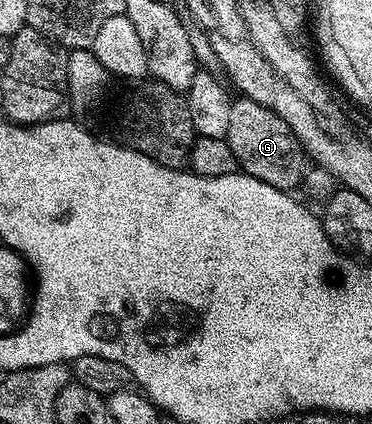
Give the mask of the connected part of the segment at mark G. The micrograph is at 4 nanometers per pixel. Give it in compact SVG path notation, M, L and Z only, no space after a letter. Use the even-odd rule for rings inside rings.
M243 95L231 99L228 134L224 138L232 146L232 154L236 154L239 169L247 176L268 182L268 186L276 186L282 192L290 192L303 183L308 160L302 144L292 134L288 122L268 110L268 106L260 106L260 102L252 102L252 98Z

